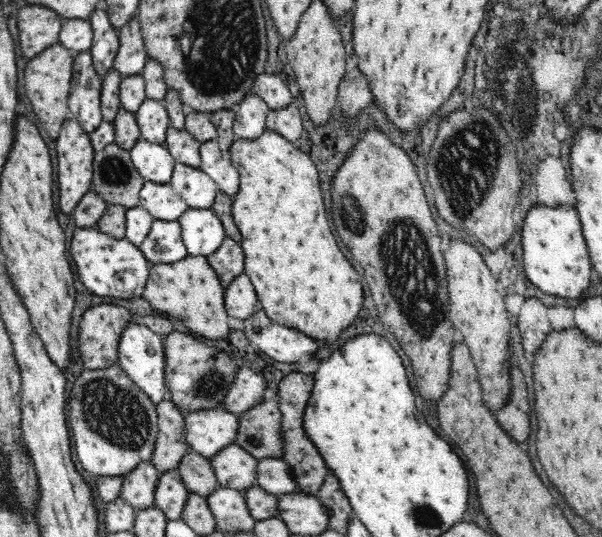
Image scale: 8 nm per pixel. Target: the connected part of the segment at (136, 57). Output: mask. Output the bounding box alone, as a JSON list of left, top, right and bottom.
[113,16,149,77]

